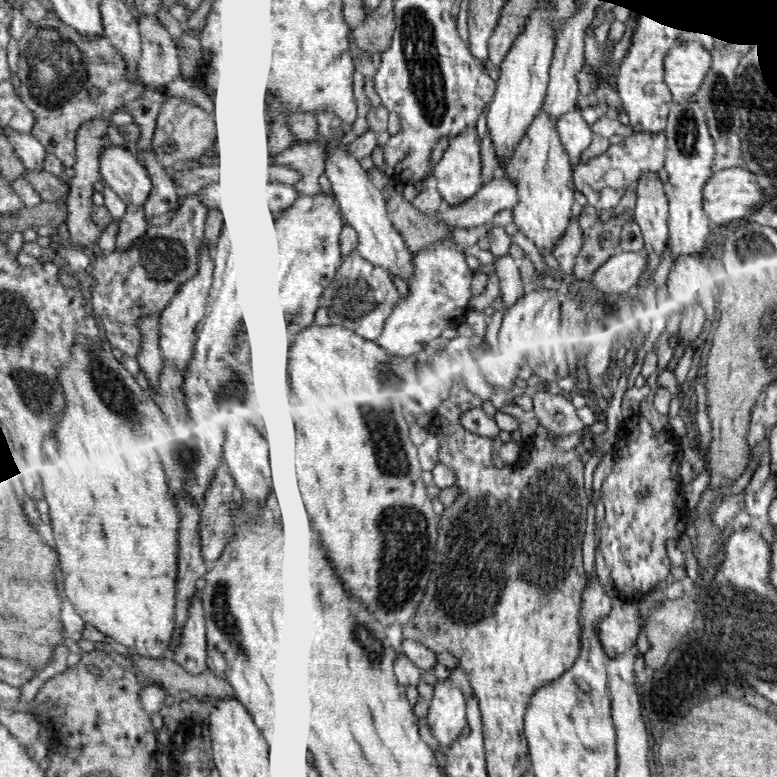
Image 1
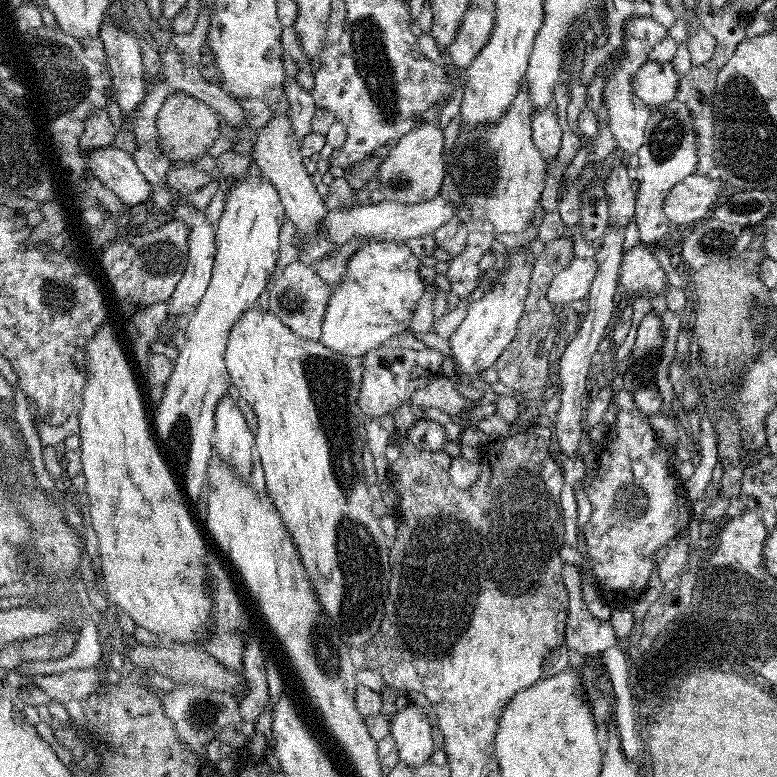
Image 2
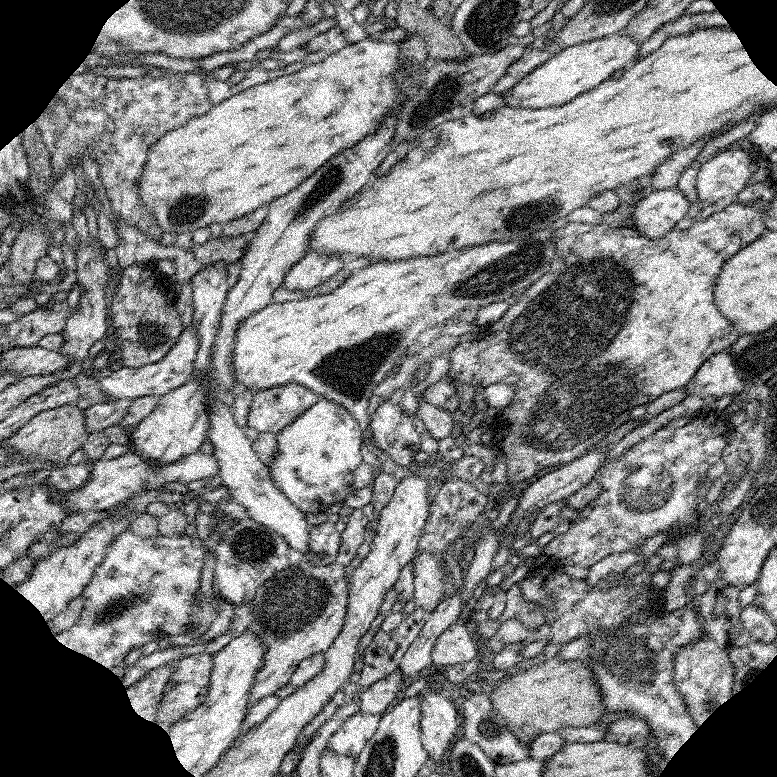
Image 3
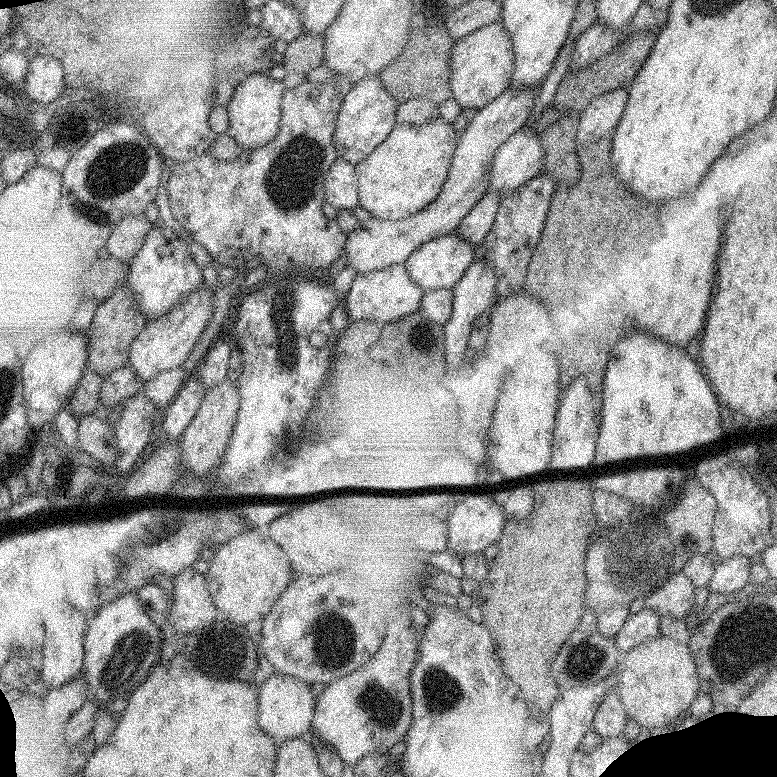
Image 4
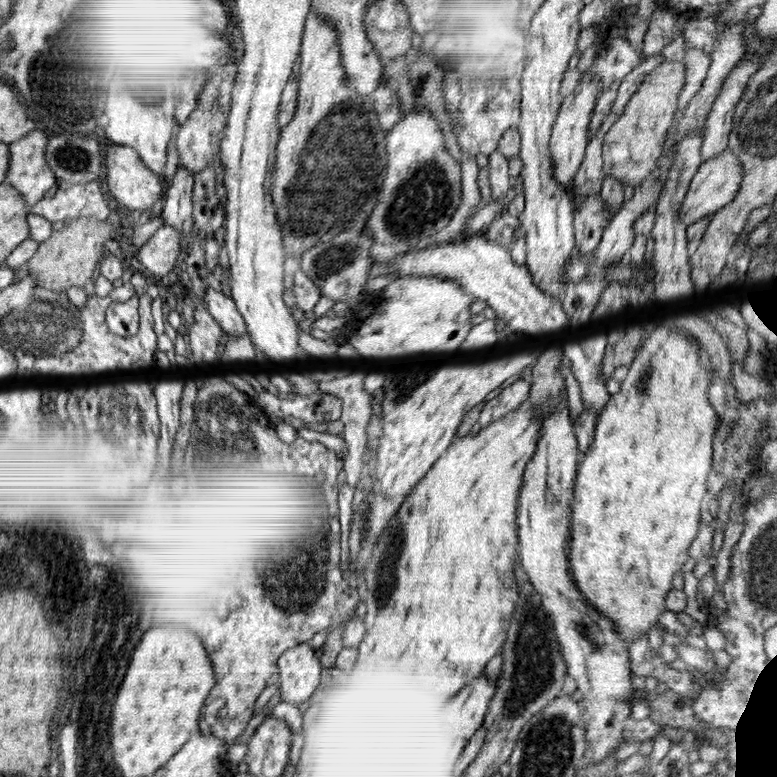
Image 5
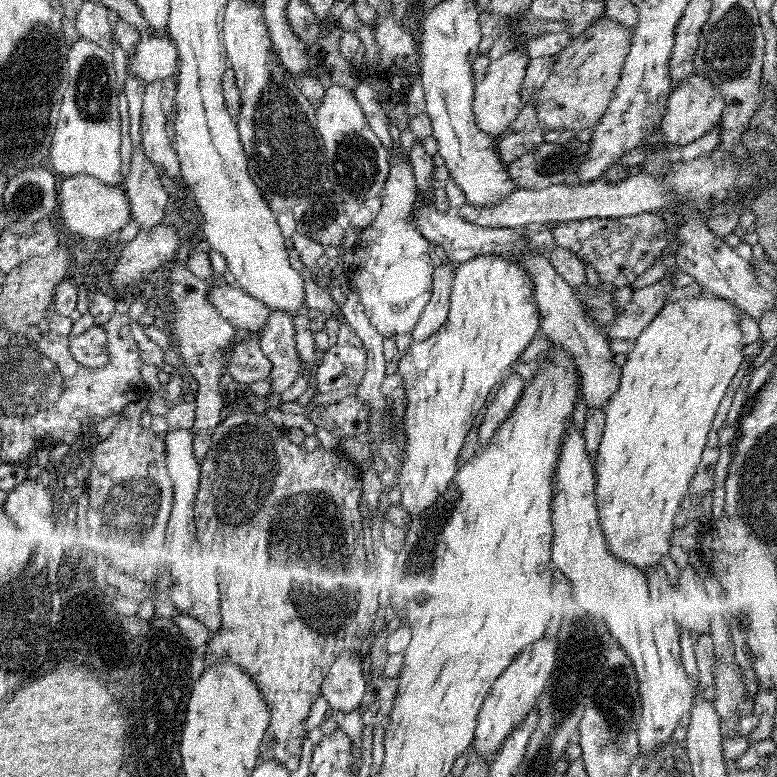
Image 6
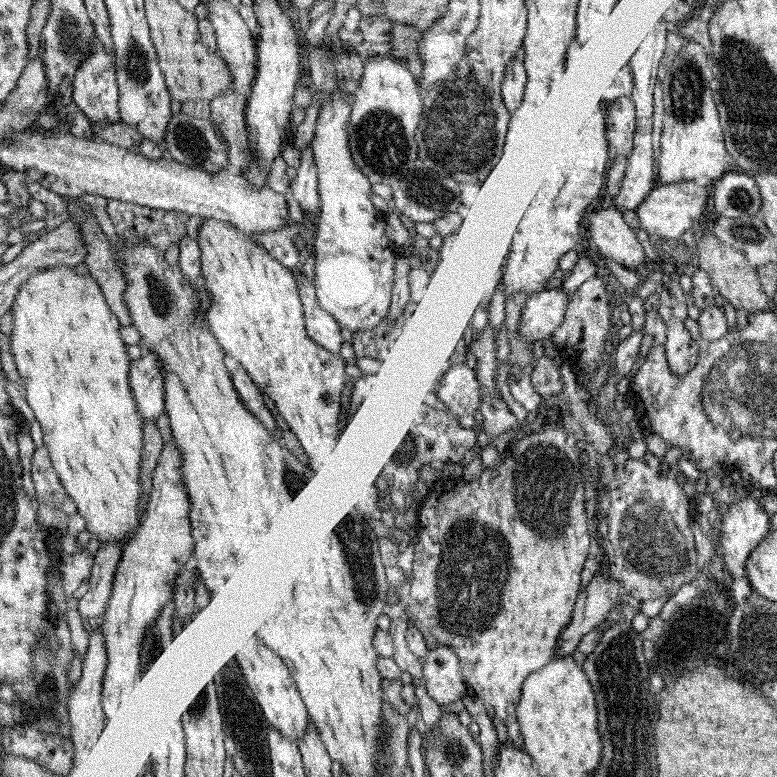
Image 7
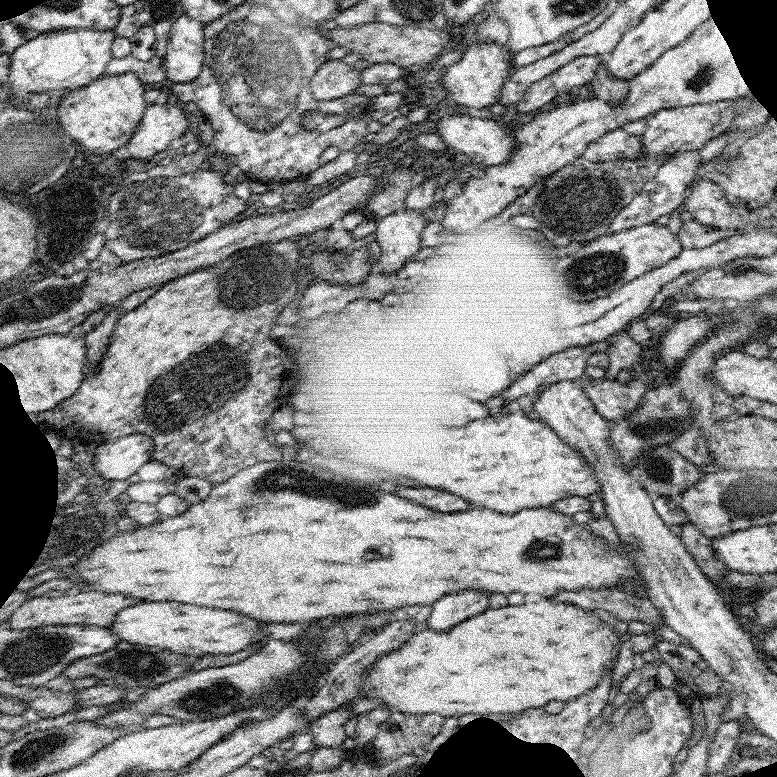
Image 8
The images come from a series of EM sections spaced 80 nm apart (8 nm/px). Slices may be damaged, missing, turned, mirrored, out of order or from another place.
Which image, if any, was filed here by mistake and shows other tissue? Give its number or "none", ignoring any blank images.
4

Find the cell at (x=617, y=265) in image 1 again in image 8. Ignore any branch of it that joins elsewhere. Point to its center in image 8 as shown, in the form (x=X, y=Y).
(x=398, y=237)

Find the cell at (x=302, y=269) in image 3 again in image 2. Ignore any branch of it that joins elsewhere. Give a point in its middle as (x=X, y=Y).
(x=232, y=439)

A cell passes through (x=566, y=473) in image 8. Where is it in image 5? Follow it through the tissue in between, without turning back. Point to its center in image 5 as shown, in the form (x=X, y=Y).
(x=443, y=377)

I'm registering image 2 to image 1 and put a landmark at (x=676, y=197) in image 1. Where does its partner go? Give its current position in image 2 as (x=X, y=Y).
(x=642, y=202)

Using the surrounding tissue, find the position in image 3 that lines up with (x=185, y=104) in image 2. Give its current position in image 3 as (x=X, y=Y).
(x=37, y=439)

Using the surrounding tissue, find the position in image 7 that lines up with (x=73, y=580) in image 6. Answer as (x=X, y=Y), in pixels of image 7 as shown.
(x=715, y=598)

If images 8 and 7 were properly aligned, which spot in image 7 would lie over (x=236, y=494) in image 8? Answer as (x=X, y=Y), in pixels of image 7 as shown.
(x=361, y=586)

